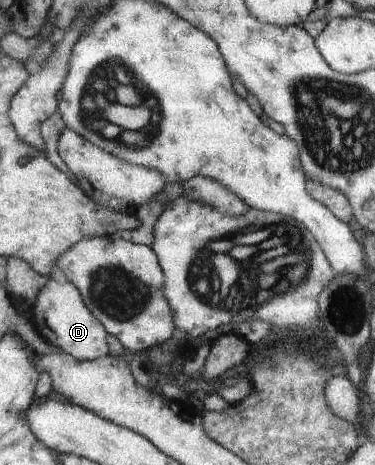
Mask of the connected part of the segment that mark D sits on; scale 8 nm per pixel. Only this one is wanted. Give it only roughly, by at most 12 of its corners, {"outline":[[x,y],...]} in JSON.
{"outline":[[49,279],[30,312],[75,360],[109,355],[106,331],[72,282]]}

